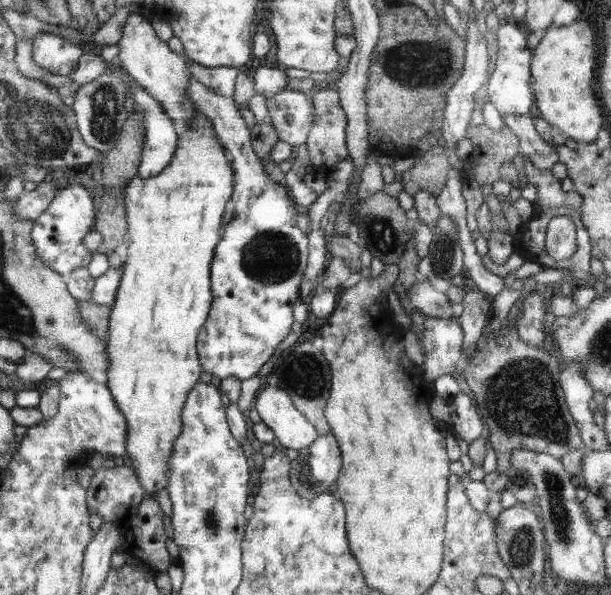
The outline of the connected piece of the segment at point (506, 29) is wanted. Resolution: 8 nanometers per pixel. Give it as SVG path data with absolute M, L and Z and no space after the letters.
M509 20L501 23L496 31L497 51L496 61L494 62L494 71L487 80L487 102L491 103L498 113L506 115L528 115L532 99L530 87L530 58L531 51L526 48L525 28Z

